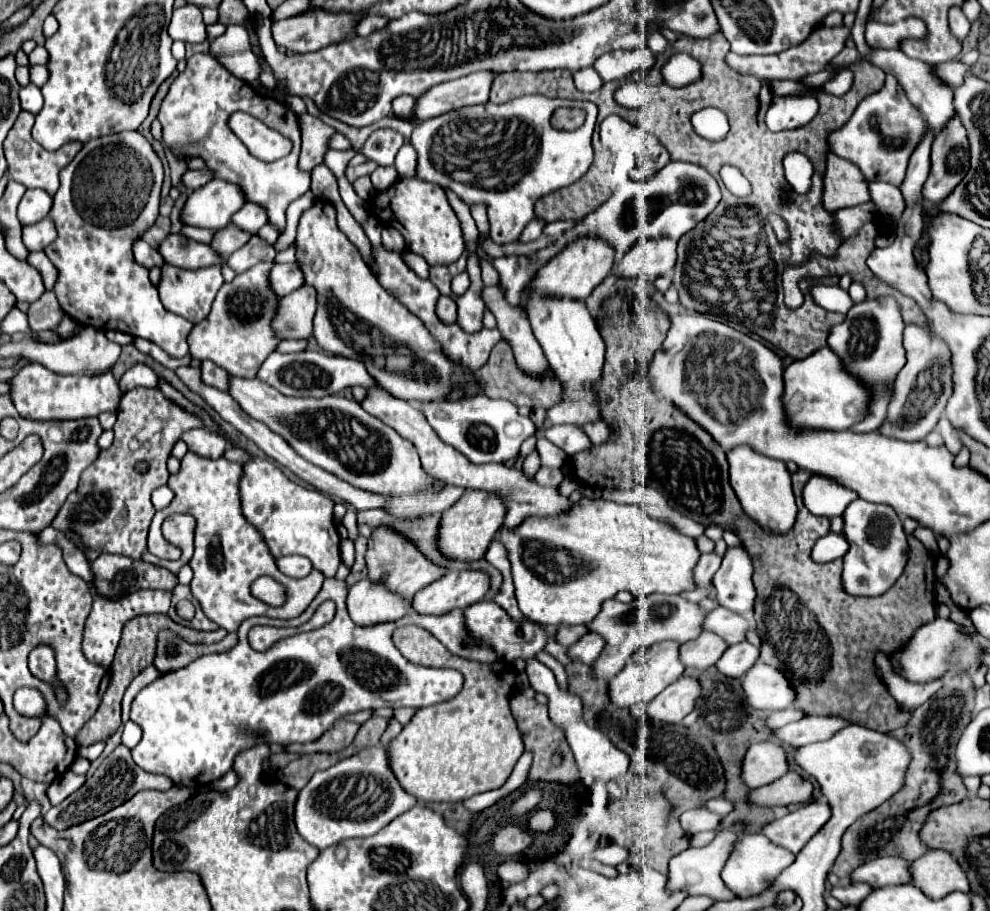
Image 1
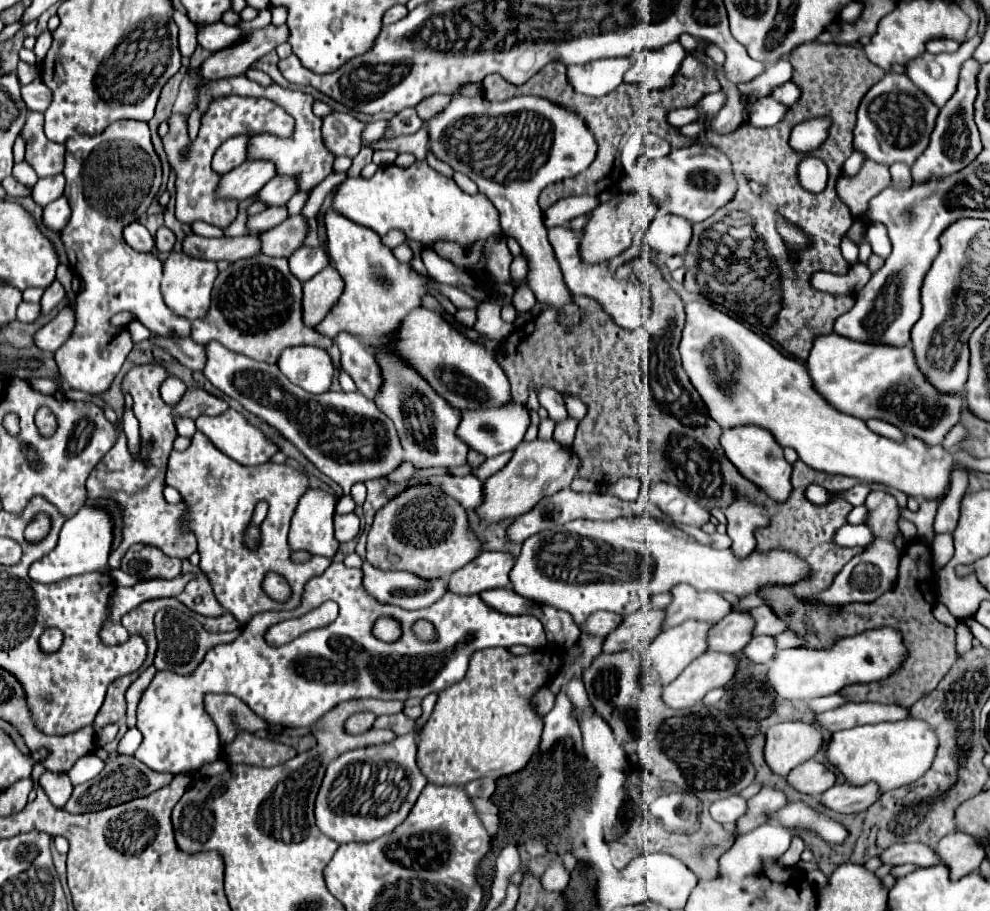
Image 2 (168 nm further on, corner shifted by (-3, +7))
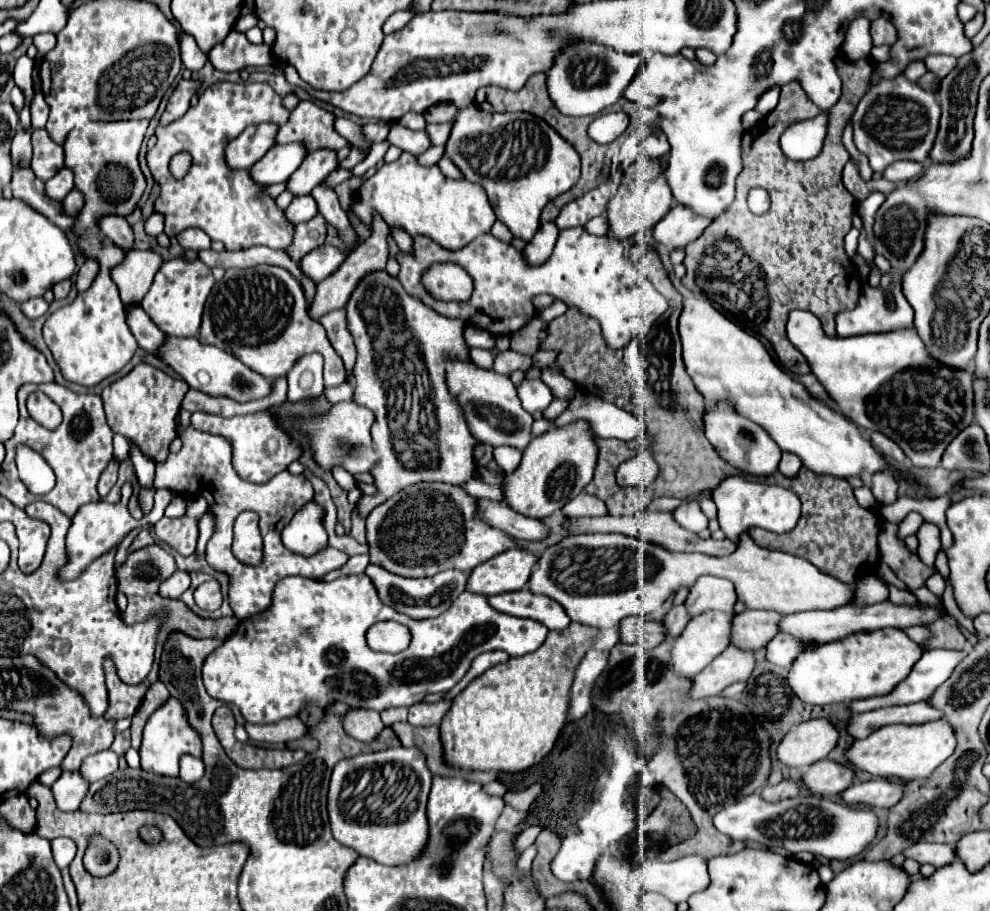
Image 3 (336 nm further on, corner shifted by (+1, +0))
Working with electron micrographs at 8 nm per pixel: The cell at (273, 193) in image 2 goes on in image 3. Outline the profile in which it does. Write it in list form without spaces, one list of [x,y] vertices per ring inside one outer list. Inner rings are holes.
[[[329,148],[313,150],[307,154],[307,160],[303,160],[303,164],[295,170],[295,174],[287,180],[289,182],[287,190],[293,192],[295,196],[309,194],[311,188],[315,188],[315,184],[323,182],[335,168],[337,168],[335,150],[329,150]]]

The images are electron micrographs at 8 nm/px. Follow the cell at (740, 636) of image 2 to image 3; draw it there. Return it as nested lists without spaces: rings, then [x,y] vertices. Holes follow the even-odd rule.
[[[745,610],[733,618],[733,640],[739,648],[759,650],[779,634],[779,612],[767,610]]]

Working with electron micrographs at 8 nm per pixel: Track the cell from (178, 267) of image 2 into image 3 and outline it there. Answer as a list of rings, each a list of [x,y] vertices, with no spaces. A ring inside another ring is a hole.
[[[173,258],[173,260],[167,260],[163,268],[155,274],[155,280],[147,296],[141,300],[141,308],[167,336],[183,336],[173,332],[185,332],[185,336],[199,336],[203,306],[213,284],[215,280],[213,280],[211,268],[207,268],[201,260],[195,260],[193,264],[185,264],[183,258]]]

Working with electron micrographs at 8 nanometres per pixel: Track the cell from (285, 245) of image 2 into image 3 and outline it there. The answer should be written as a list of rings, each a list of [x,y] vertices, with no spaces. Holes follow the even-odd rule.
[[[319,214],[319,216],[315,216],[315,220],[295,226],[295,244],[287,252],[293,260],[301,260],[301,256],[323,246],[325,238],[327,238],[327,222]]]

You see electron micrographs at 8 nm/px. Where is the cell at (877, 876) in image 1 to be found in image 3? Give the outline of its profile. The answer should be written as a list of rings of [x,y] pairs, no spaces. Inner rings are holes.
[[[929,842],[913,844],[903,854],[907,858],[915,858],[919,864],[933,864],[935,868],[951,864],[957,858],[955,846],[951,846],[951,844],[937,844],[937,842],[933,842],[933,844],[929,844]]]

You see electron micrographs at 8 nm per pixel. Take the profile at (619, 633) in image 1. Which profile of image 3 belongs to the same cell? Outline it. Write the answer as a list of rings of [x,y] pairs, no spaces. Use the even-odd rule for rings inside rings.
[[[699,576],[699,580],[691,586],[691,592],[685,600],[687,610],[691,616],[697,616],[705,610],[721,610],[731,612],[737,602],[737,592],[731,580],[719,576]]]

